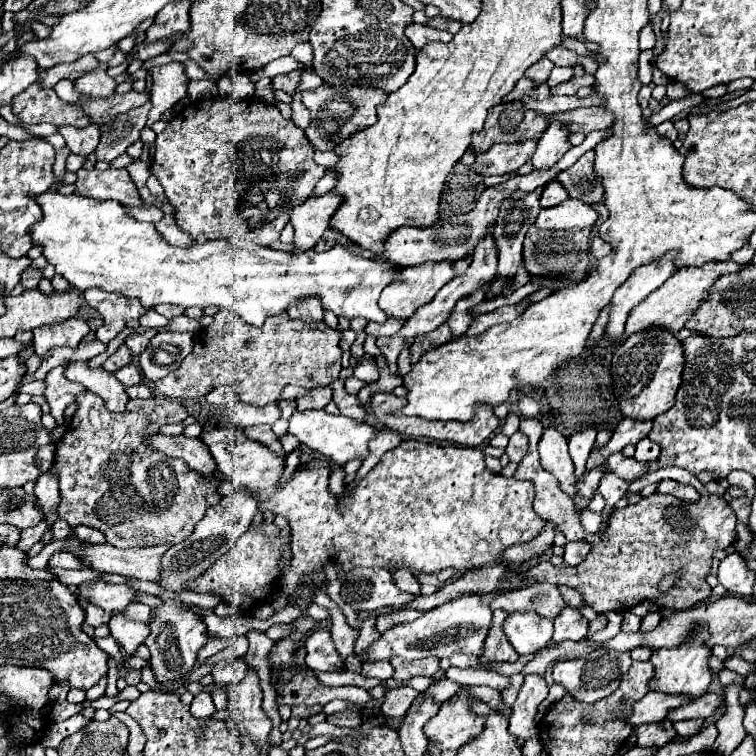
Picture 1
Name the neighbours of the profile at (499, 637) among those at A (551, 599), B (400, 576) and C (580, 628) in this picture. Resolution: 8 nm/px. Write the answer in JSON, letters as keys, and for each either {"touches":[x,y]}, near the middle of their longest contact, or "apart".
{"A":{"touches":[501,609]},"B":"apart","C":"apart"}

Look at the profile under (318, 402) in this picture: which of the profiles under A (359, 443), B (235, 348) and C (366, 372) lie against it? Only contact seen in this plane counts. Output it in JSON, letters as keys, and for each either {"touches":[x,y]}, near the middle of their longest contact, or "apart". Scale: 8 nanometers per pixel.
{"A":{"touches":[309,409]},"B":{"touches":[318,385]},"C":"apart"}

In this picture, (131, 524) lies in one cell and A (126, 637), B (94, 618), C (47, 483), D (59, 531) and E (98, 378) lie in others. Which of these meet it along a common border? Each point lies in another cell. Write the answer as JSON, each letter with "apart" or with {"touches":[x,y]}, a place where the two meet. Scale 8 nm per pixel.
{"A":"apart","B":"apart","C":{"touches":[59,490]},"D":{"touches":[66,522]},"E":{"touches":[106,404]}}

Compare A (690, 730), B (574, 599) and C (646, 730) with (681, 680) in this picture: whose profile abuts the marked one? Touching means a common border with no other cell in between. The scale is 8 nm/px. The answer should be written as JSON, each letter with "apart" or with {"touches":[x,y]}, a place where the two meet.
{"A":"apart","B":"apart","C":"apart"}

